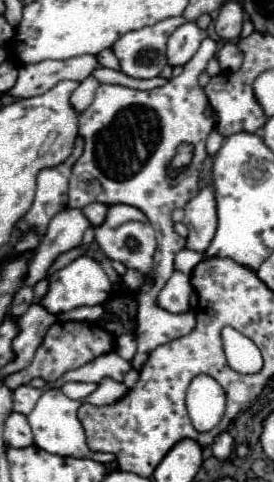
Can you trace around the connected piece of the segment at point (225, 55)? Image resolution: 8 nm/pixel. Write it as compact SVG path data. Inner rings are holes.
M228 42L218 52L218 62L222 72L236 72L242 66L242 52L234 42Z

